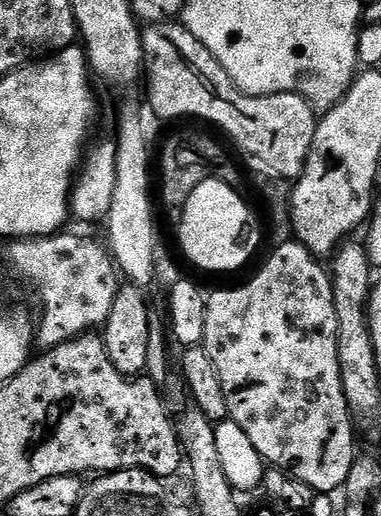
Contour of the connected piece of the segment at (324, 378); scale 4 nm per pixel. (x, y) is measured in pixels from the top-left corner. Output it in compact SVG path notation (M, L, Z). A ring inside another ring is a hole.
M296 242L281 244L269 256L269 261L250 278L246 284L238 288L225 288L222 292L209 292L205 305L207 306L207 330L203 347L215 362L215 370L219 374L219 382L223 382L223 394L227 398L229 419L234 420L243 428L255 450L266 465L282 470L291 470L299 482L307 482L316 493L333 494L337 488L344 489L347 474L351 474L351 466L355 459L353 452L353 417L349 414L347 398L343 394L343 378L339 374L339 346L337 345L337 323L335 322L335 298L333 297L333 277L327 271L320 259L312 256L303 245Z

